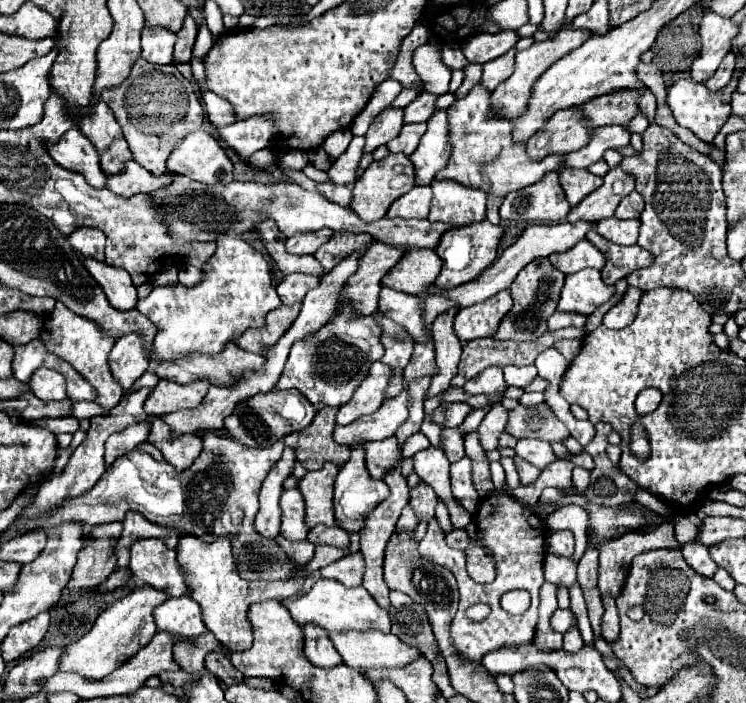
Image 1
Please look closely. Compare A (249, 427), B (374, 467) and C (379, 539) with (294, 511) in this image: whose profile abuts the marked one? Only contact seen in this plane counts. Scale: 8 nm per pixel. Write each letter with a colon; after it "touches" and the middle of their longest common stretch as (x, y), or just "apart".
A: apart
B: apart
C: apart

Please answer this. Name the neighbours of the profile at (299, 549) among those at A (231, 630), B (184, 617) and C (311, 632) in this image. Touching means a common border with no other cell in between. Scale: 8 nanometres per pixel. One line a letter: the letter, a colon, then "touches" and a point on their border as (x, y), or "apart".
A: touches (312, 556)
B: apart
C: apart

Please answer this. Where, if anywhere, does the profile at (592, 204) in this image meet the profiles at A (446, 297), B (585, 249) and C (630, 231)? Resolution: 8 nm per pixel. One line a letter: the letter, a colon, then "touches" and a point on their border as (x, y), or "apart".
A: touches (578, 221)
B: apart
C: touches (604, 219)

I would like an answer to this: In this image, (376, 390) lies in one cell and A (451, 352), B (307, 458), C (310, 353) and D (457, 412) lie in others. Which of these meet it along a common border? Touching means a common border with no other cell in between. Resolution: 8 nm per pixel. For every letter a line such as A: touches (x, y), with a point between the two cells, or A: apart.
A: apart
B: touches (335, 417)
C: touches (359, 384)
D: apart

